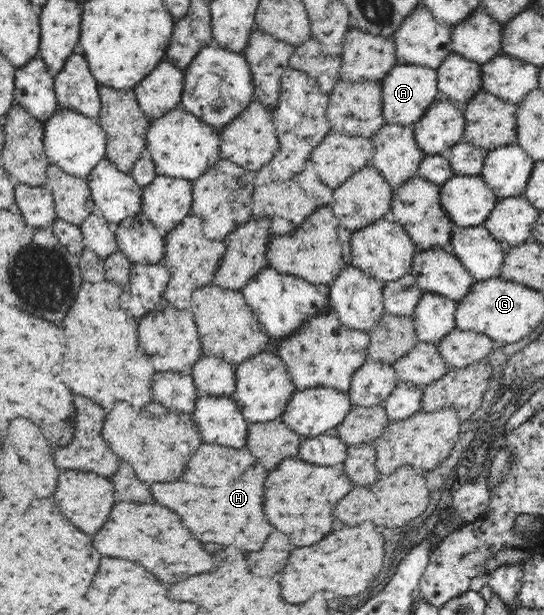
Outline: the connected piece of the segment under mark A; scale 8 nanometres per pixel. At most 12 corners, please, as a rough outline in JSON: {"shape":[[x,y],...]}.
{"shape":[[397,64],[382,79],[387,123],[413,125],[439,99],[438,73]]}

